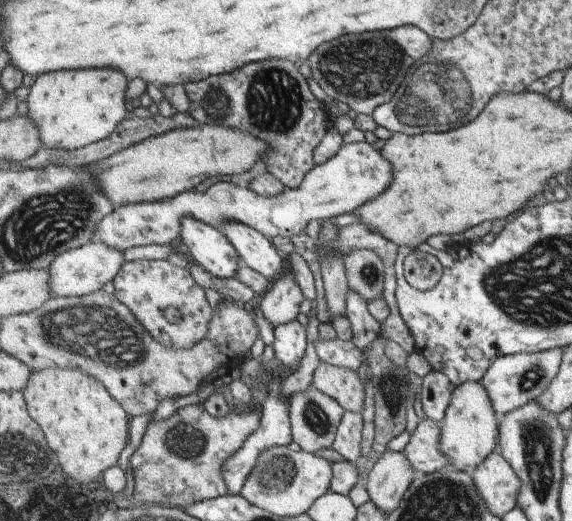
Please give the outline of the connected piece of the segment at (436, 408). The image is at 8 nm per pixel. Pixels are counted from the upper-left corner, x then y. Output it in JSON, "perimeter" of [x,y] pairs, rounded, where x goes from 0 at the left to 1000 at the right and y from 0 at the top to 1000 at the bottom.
{"perimeter":[[[755,710],[741,722],[736,741],[736,774],[747,804],[773,812],[788,774],[797,739],[771,714]]]}

